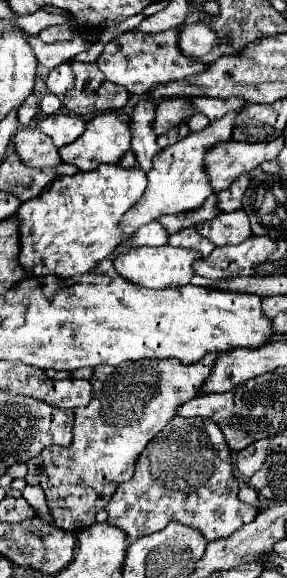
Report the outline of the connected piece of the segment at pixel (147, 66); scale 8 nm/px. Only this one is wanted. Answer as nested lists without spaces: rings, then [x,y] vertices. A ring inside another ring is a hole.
[[[138,29],[125,32],[112,40],[114,43],[108,43],[104,47],[104,51],[96,59],[96,63],[108,81],[126,87],[128,93],[146,95],[148,89],[158,83],[168,83],[168,81],[176,81],[180,77],[202,73],[202,61],[182,55],[182,51],[178,49],[178,33],[180,33],[180,29],[162,31],[158,35],[142,33]]]

